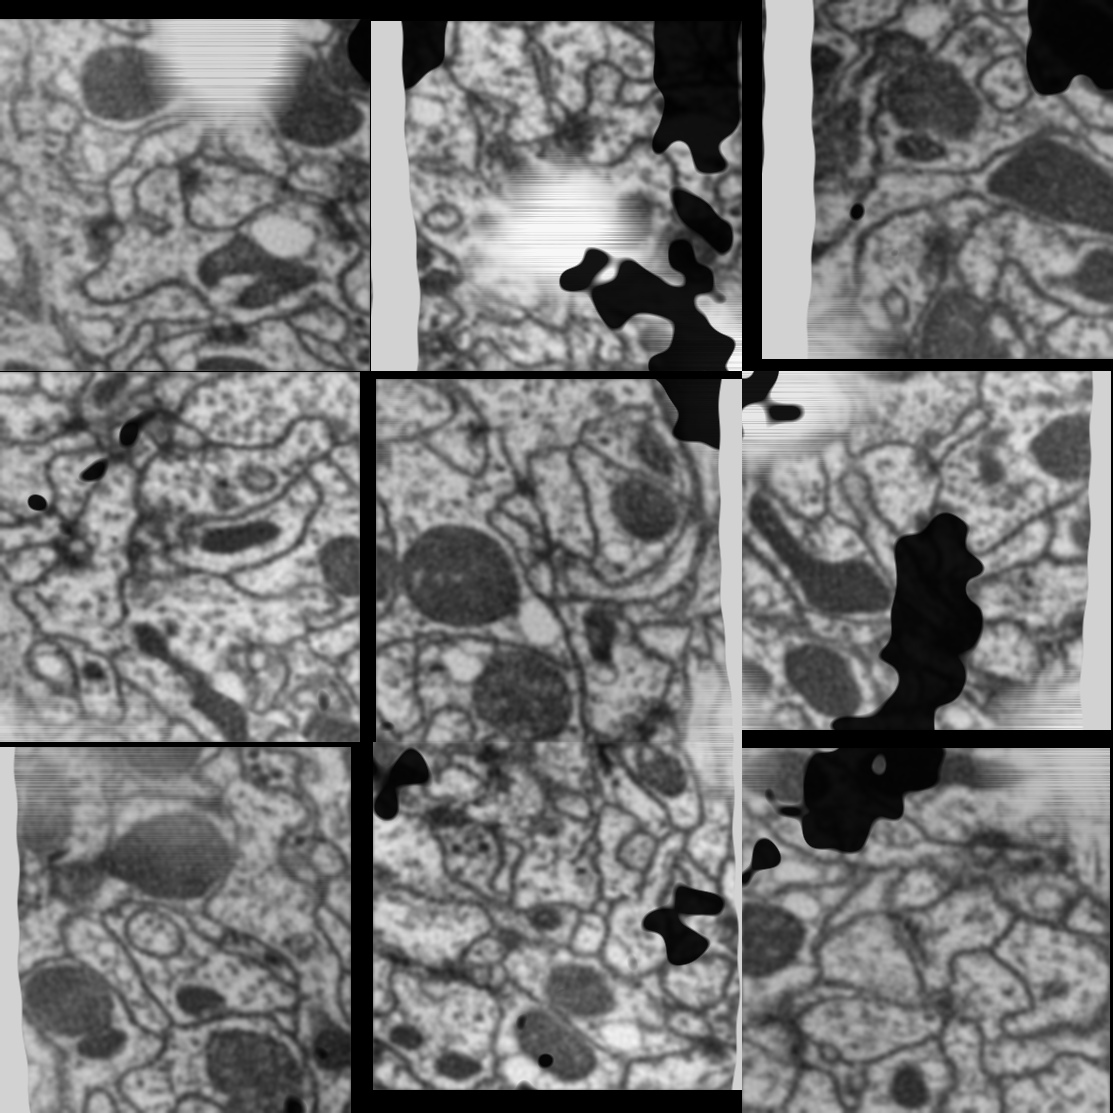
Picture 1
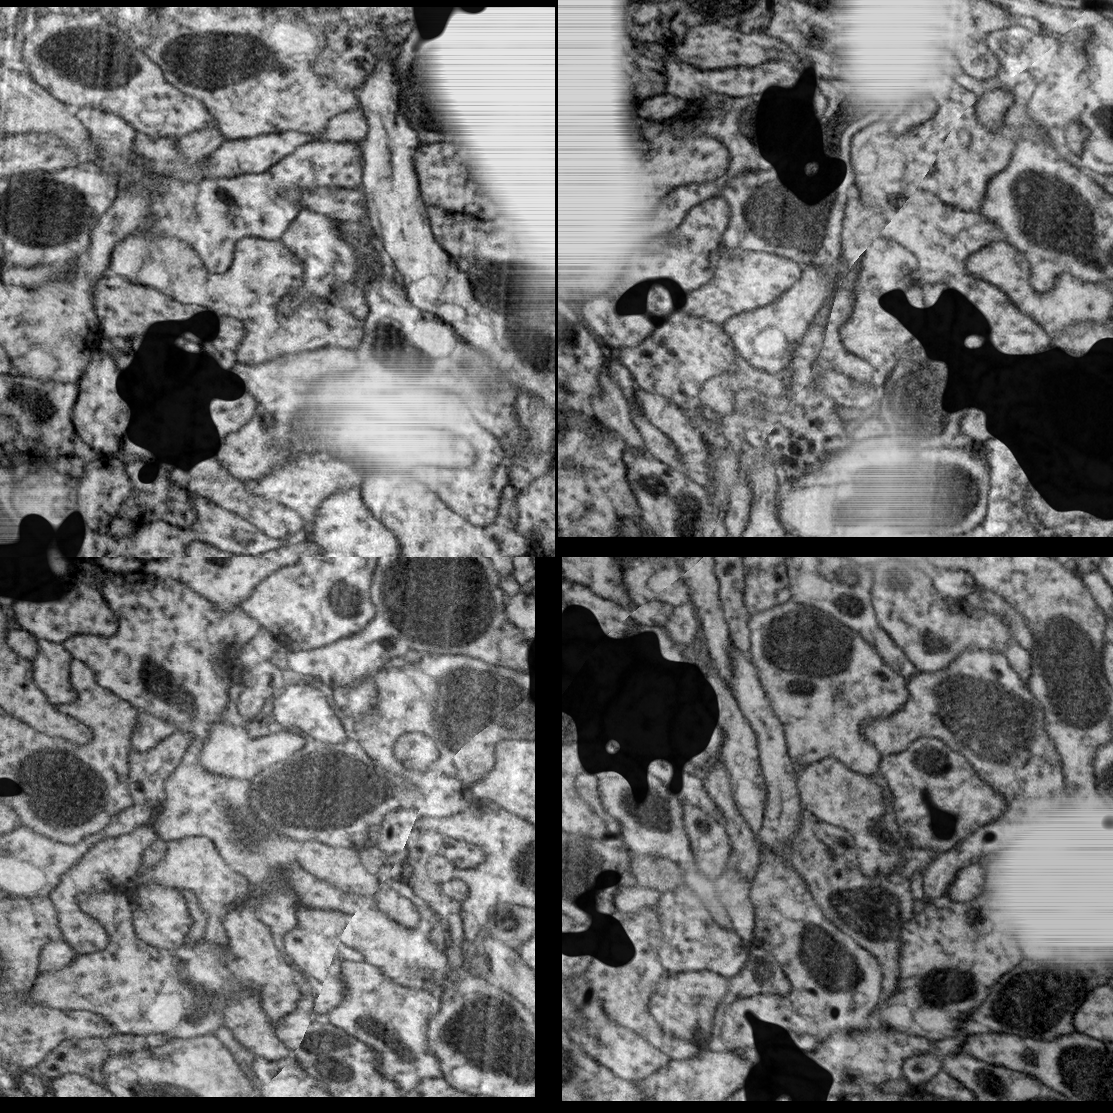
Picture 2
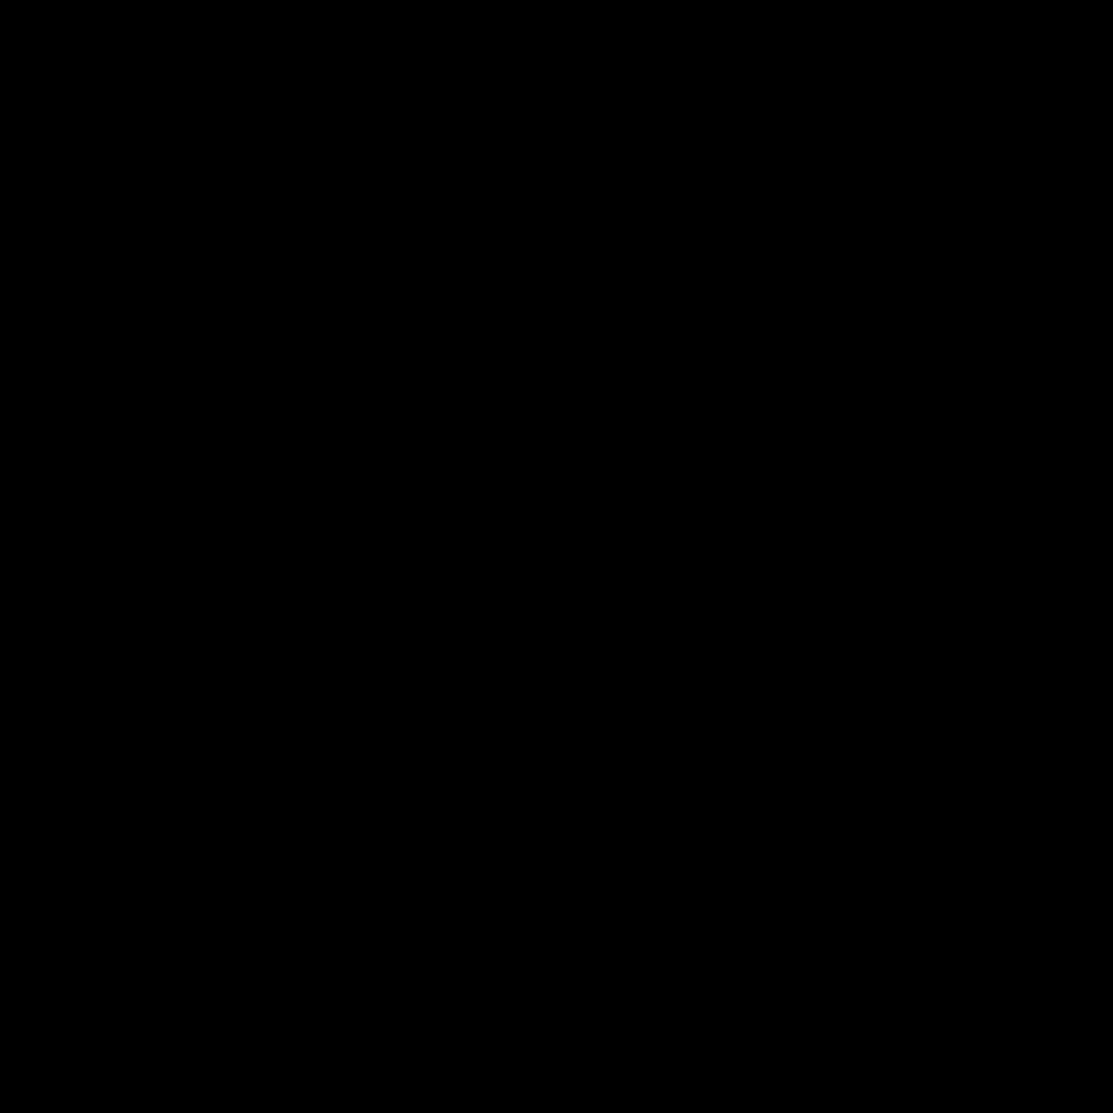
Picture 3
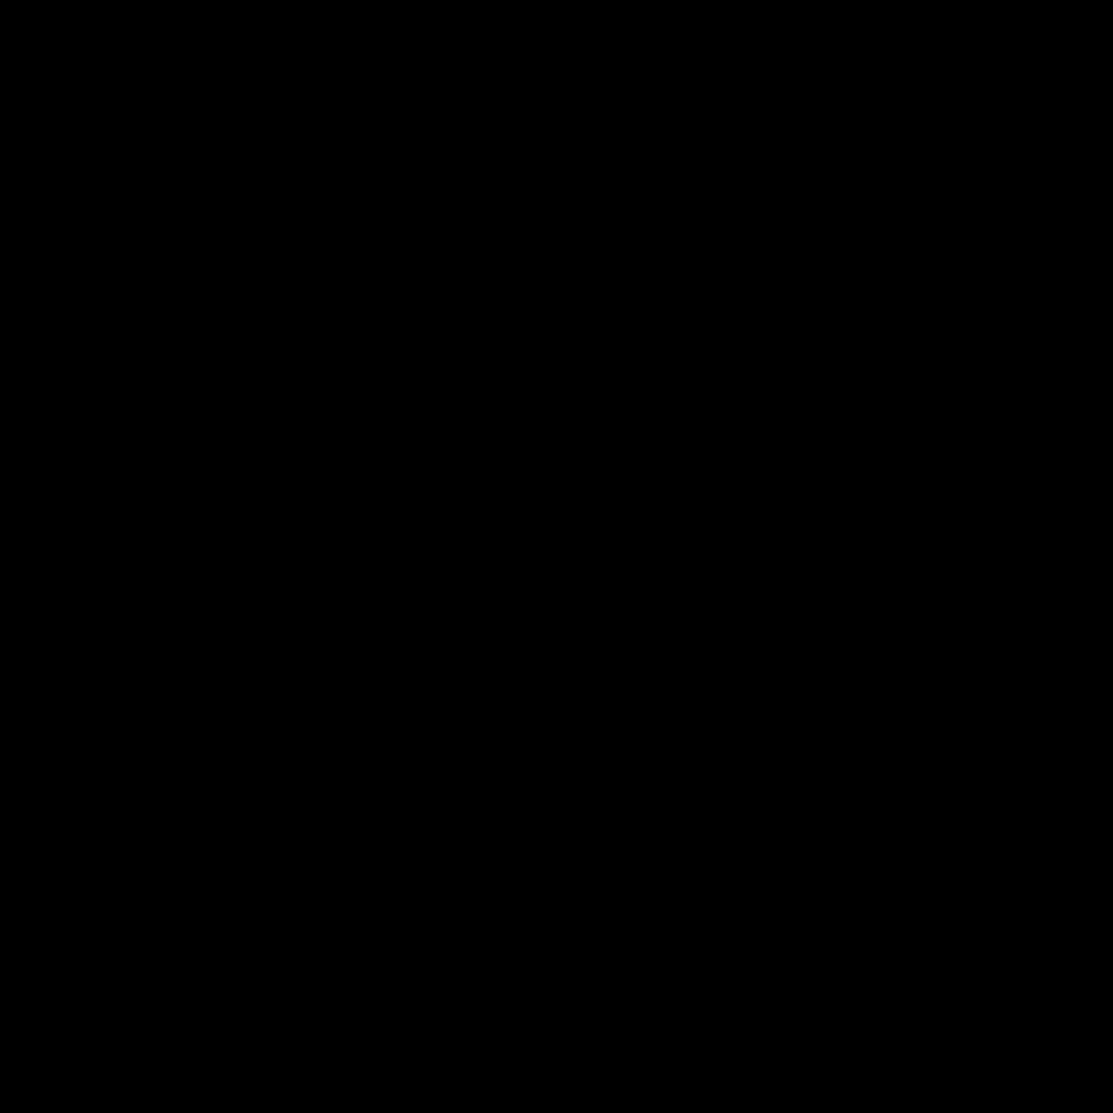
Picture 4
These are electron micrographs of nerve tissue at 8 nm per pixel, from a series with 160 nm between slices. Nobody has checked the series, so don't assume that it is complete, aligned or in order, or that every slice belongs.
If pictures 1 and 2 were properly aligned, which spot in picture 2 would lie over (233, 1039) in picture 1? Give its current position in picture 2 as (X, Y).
(972, 688)

